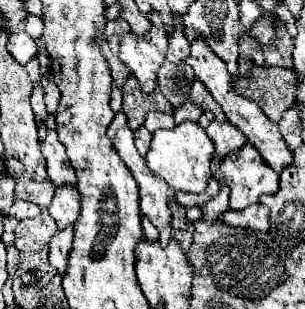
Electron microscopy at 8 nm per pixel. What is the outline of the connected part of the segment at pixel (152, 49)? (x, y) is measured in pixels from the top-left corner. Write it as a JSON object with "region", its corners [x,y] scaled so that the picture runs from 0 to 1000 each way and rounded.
{"region":[[[502,65],[502,91],[456,117],[443,104],[403,110],[390,194],[456,259],[475,304],[495,304],[515,278],[515,233],[541,194],[548,104],[521,65]]]}

